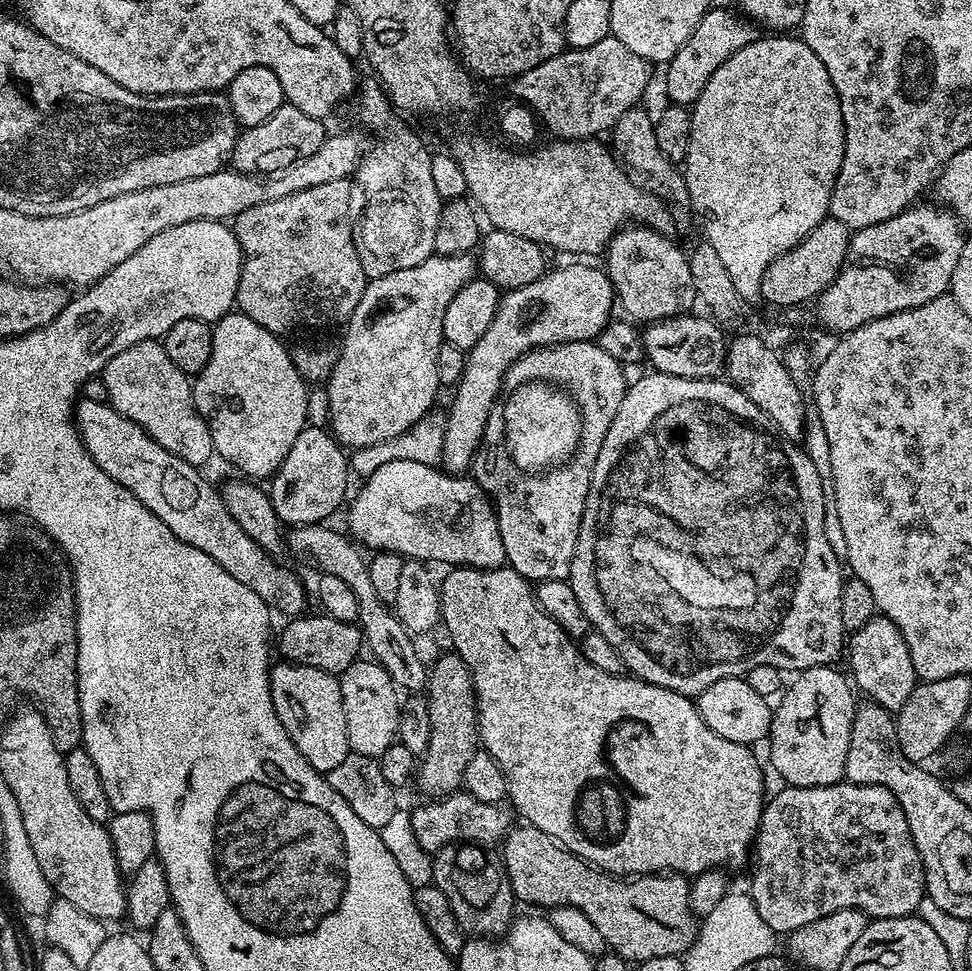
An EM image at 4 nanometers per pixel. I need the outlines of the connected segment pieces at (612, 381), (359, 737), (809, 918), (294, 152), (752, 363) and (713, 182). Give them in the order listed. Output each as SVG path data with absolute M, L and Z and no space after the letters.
M575 340L564 345L552 344L549 348L535 348L533 352L527 352L508 368L507 379L516 380L514 382L555 384L572 397L572 403L580 414L580 440L576 444L576 453L559 468L550 468L547 472L539 474L524 472L514 463L505 445L504 410L503 407L497 406L492 408L488 415L484 438L472 459L470 476L488 495L492 507L496 510L507 567L515 570L529 582L567 580L574 550L578 546L578 534L582 526L582 514L586 510L594 462L598 462L602 438L606 438L606 430L610 430L610 422L614 422L614 414L618 414L618 406L622 406L622 398L628 389L629 384L624 380L624 365L610 358L610 354L606 354L606 350L602 350L602 346L596 340Z
M371 658L354 661L345 672L339 673L342 690L342 710L346 710L346 738L349 752L379 757L398 740L401 693L390 674Z
M841 782L831 784L830 786L810 786L809 788L793 788L791 786L781 787L781 792L776 797L769 799L764 805L764 813L760 819L760 828L756 832L754 841L754 860L756 856L756 865L752 868L752 888L750 887L750 895L754 906L758 906L758 914L766 921L766 926L770 926L770 930L777 934L791 934L794 930L798 930L802 926L810 926L810 922L818 922L818 918L826 918L826 914L834 914L838 910L850 910L857 908L859 912L863 912L869 918L885 920L886 918L898 918L899 916L911 916L919 909L920 905L925 903L926 893L924 890L924 867L920 861L918 850L914 846L914 838L910 834L910 826L906 826L906 814L902 814L902 806L898 806L898 798L894 798L894 794L890 794L890 790L886 790L882 786L870 786L869 784L850 784Z
M285 102L266 122L253 128L245 128L237 135L236 148L230 160L235 171L245 172L251 176L260 176L269 172L277 172L302 158L310 158L322 146L326 135L325 125L321 121L310 118L310 114L302 114L298 106Z
M760 334L740 336L729 343L726 376L737 390L754 402L754 406L758 406L758 410L762 410L762 414L766 414L766 418L770 418L786 439L796 442L803 437L810 419L809 413L804 413L805 393L804 396L800 393L797 377L788 369L785 357L771 349Z
M764 35L742 46L738 54L730 54L730 58L726 58L726 62L722 62L722 66L714 70L710 82L706 82L702 94L695 104L691 105L690 150L682 162L688 204L700 215L700 224L704 227L703 239L710 246L714 246L722 266L726 266L726 271L730 273L730 278L734 281L734 290L738 290L740 299L750 308L762 302L761 282L762 274L766 274L766 266L770 266L774 258L786 254L786 250L802 243L806 234L810 234L810 230L814 230L814 226L818 226L818 222L822 222L829 215L830 198L834 190L834 182L838 178L838 170L842 166L844 153L844 123L842 122L842 106L838 102L838 90L834 90L834 82L830 82L830 74L826 74L826 66L822 66L818 54L814 54L814 50L810 50L810 46L806 46L804 41L795 35Z

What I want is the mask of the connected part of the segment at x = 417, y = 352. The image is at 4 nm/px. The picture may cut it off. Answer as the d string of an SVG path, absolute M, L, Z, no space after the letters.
M430 255L422 262L418 262L418 266L410 266L406 270L394 270L394 274L386 274L377 280L369 280L364 287L362 294L362 302L358 302L358 306L354 310L354 314L348 320L346 327L343 329L344 341L341 342L340 348L336 352L336 364L333 366L332 373L326 381L326 403L328 406L328 424L330 431L335 436L338 443L348 450L357 448L369 448L378 442L386 442L390 438L398 438L398 434L402 434L406 430L410 430L410 426L425 416L426 413L433 411L436 400L436 391L441 391L441 384L438 382L438 350L444 343L444 331L442 330L442 318L446 318L446 306L450 306L454 294L458 294L458 290L462 290L462 286L466 286L477 275L478 264L471 255L466 256L438 256Z

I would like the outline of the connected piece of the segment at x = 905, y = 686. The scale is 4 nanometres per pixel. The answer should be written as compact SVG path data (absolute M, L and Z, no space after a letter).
M876 614L872 620L851 633L846 644L846 660L847 656L848 664L852 667L850 676L855 687L861 693L864 691L868 695L865 697L871 703L895 714L911 698L918 677L914 670L914 662L910 662L910 650L906 646L906 638L902 638L902 630L898 630L898 626L890 622L890 618Z

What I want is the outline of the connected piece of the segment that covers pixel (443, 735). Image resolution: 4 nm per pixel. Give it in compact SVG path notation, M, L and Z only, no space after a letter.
M448 650L445 656L437 658L436 665L431 665L426 699L430 710L430 742L414 773L414 784L428 795L425 797L443 798L463 785L466 765L474 758L480 744L472 675L455 651Z

